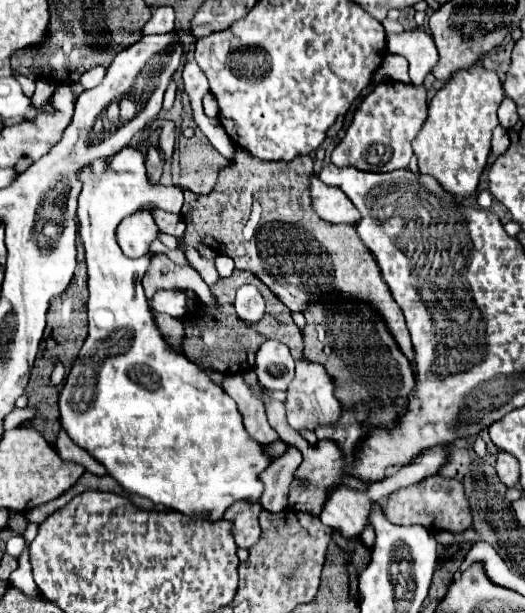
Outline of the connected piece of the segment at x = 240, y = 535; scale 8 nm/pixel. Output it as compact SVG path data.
M235 502L229 510L225 510L223 518L233 522L233 536L235 544L239 548L251 548L259 542L261 538L261 528L259 528L259 514L261 514L261 504L259 502Z

